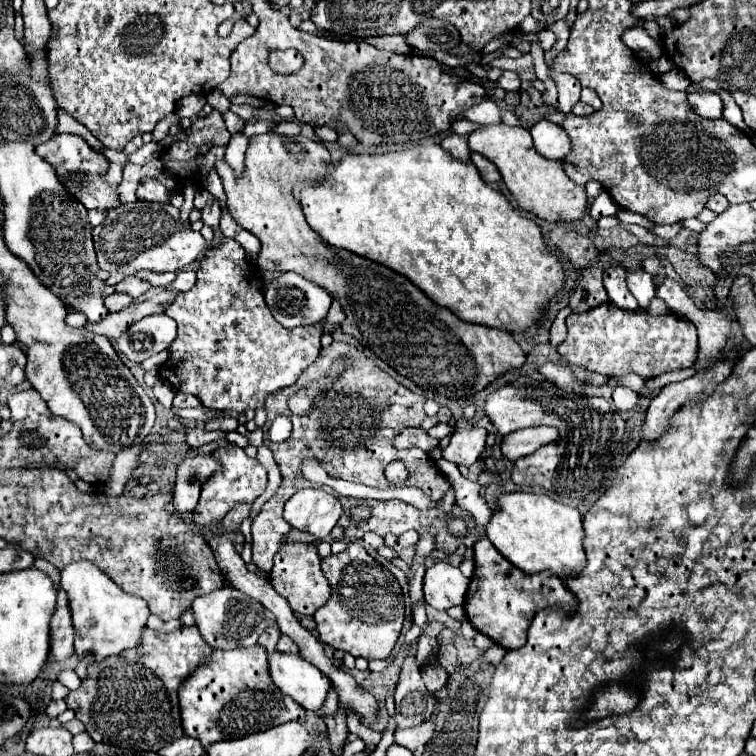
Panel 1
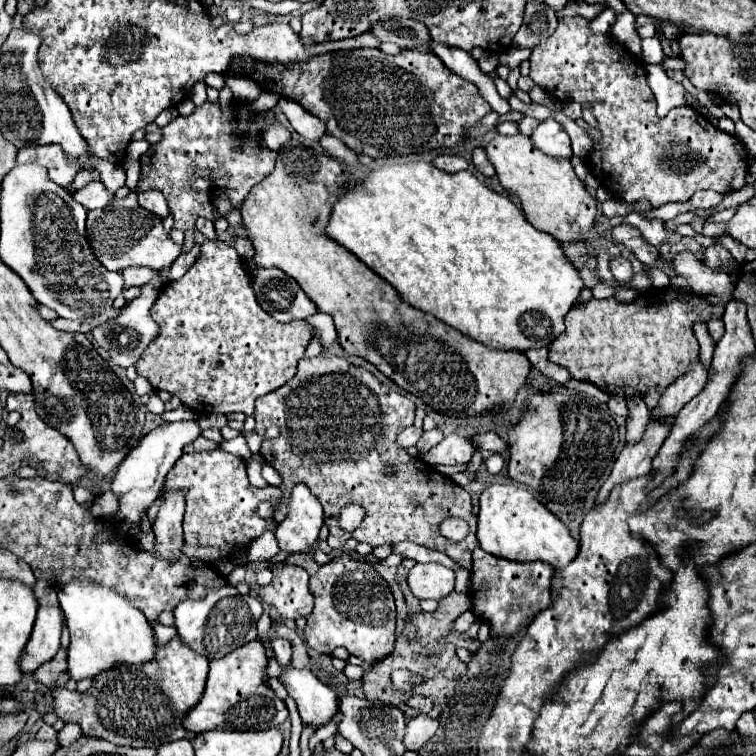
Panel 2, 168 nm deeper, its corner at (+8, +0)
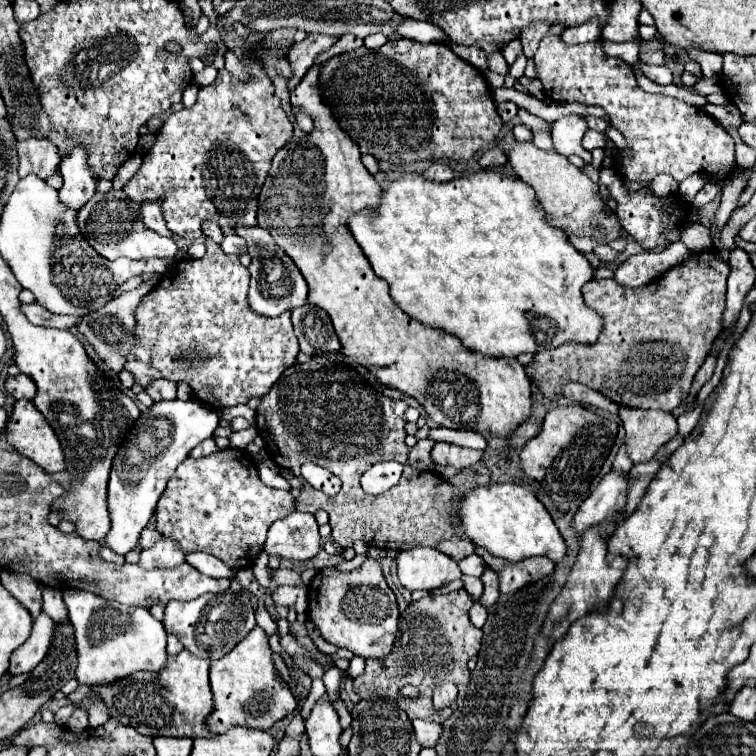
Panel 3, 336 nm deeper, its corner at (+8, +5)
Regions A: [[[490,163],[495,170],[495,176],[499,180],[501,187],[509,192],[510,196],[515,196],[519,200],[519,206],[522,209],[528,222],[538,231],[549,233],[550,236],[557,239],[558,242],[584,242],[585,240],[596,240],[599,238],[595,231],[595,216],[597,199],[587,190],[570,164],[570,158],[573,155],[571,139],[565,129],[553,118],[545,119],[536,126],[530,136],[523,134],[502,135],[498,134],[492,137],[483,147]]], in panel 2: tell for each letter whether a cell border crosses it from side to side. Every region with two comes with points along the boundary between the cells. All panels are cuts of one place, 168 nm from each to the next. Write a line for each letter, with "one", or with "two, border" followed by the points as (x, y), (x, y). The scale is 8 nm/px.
A: two, border (529, 136), (530, 142), (541, 152), (552, 156), (569, 158)

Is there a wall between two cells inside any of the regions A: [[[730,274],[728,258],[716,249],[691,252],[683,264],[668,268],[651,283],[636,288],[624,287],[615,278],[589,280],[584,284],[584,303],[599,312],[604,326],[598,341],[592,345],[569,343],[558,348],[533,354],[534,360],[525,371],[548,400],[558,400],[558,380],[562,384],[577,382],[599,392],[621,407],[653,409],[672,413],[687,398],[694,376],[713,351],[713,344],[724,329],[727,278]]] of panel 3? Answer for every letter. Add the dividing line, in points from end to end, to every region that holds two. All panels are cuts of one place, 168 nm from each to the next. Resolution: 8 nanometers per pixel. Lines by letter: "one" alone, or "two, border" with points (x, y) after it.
A: one

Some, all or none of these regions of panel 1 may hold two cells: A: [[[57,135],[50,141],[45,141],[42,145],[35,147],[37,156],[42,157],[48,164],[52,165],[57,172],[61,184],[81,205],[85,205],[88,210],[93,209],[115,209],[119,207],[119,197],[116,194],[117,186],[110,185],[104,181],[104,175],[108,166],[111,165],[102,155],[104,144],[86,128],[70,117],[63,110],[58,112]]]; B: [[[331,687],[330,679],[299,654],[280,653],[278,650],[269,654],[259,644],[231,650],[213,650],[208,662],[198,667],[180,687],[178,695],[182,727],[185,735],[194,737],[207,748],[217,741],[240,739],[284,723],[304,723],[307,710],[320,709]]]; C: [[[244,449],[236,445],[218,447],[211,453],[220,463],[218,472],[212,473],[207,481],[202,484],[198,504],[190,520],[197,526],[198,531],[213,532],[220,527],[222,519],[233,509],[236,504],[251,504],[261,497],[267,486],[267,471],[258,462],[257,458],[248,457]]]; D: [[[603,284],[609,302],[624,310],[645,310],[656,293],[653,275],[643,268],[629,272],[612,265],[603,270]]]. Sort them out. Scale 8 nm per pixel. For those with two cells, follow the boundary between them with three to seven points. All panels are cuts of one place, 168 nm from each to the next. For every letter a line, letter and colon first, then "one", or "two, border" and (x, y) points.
A: two, border (57, 134), (62, 132), (77, 134), (101, 154)
B: two, border (269, 654), (267, 656), (268, 675), (272, 683), (306, 710)
C: one
D: two, border (625, 270), (625, 283), (629, 292), (637, 300), (639, 309)

